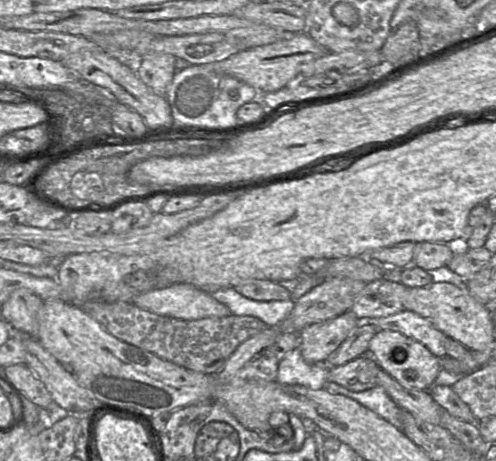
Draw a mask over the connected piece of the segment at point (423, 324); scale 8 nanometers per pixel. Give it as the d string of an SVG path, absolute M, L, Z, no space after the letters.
M403 310L398 313L371 321L379 330L399 332L423 344L438 358L446 356L447 336L438 330L429 320L415 312Z

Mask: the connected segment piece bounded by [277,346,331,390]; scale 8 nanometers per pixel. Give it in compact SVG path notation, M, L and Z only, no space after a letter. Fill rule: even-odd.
M298 346L279 362L277 381L283 385L302 385L319 390L328 382L330 368L328 364L307 363Z

